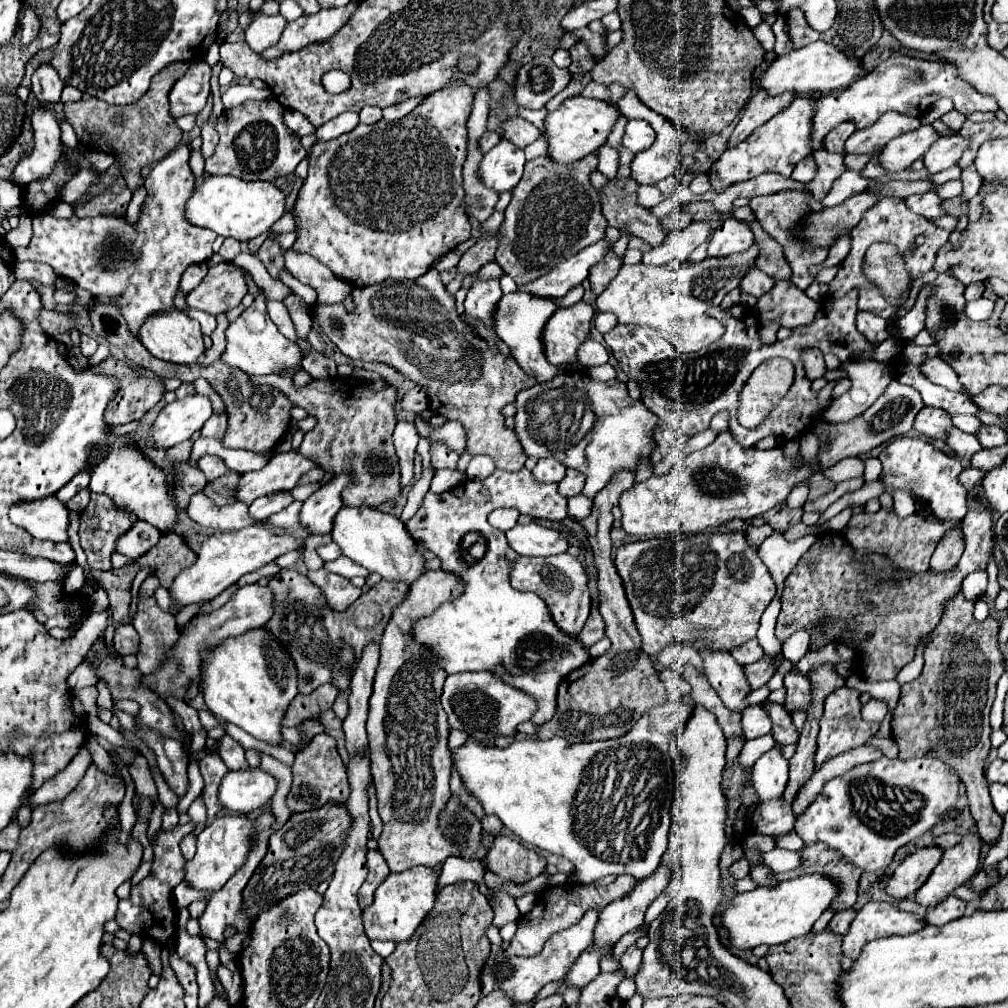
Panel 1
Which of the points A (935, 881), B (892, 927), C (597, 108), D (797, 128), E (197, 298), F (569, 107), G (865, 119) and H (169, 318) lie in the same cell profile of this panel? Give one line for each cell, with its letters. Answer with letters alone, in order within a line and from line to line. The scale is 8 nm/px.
A
B
C F
D
E
G
H

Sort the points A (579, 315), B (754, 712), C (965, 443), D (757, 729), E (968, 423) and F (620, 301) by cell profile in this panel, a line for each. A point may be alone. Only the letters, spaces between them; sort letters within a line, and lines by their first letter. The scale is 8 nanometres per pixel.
A
B D
C
E
F

